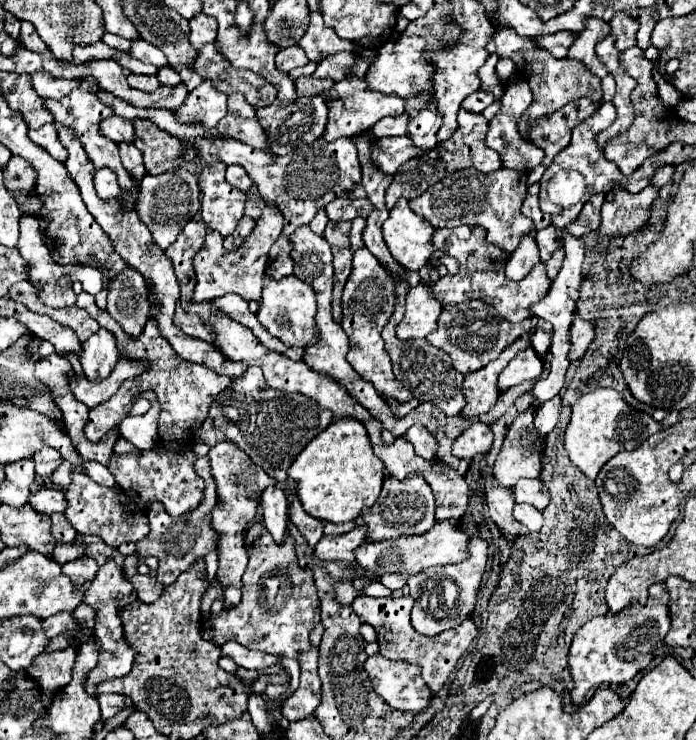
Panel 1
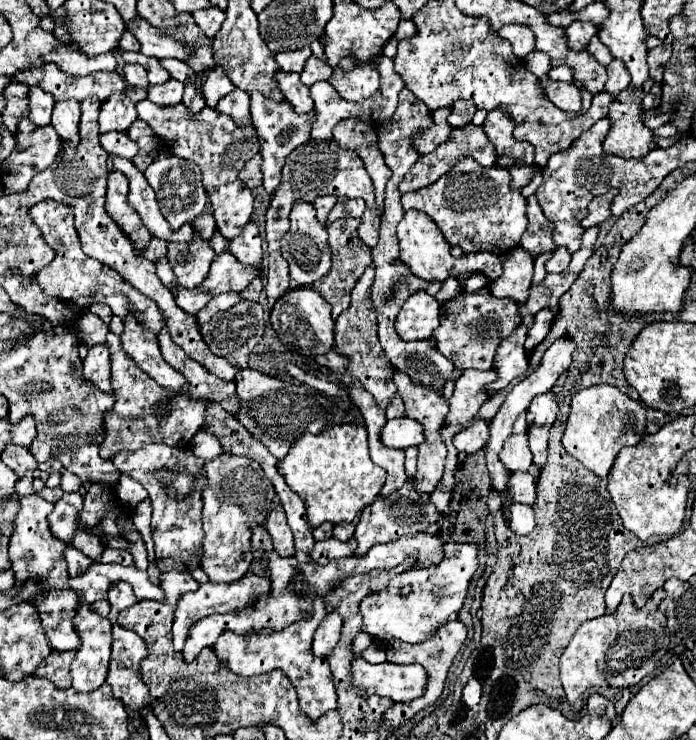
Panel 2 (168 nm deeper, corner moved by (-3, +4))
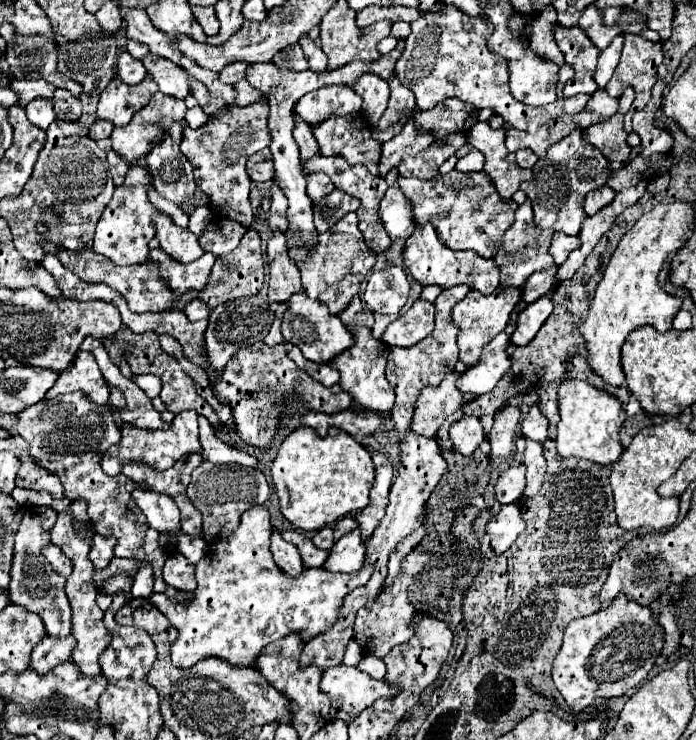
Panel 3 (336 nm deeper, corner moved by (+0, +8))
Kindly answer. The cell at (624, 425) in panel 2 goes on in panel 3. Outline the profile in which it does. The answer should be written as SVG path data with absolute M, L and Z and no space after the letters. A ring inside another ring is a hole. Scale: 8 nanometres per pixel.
M562 381L558 387L558 453L562 457L580 457L602 465L612 465L620 455L620 429L624 425L622 403L586 381Z

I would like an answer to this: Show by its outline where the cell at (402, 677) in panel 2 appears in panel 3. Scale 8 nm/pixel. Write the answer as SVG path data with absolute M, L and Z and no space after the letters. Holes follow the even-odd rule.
M342 663L322 673L320 689L330 697L330 715L346 723L354 721L376 699L394 697L394 689L384 679L374 681L358 667L346 667Z

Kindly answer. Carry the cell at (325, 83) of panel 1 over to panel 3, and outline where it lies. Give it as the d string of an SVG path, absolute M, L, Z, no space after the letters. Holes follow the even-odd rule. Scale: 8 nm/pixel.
M302 35L298 43L300 43L302 51L306 53L306 59L308 59L308 63L310 63L310 69L312 69L312 71L318 71L318 73L326 71L326 63L328 63L326 53L324 53L308 35Z

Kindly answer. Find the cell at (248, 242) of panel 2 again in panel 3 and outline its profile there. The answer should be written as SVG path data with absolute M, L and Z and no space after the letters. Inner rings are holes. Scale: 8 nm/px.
M248 229L248 233L242 237L238 249L216 259L210 279L208 279L206 287L198 293L198 297L208 305L208 309L214 309L216 305L226 303L230 299L256 295L262 289L262 283L264 283L264 259L262 259L260 235L254 229Z

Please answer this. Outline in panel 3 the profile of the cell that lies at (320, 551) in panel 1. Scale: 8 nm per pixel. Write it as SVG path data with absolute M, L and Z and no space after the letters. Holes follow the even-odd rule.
M294 529L282 531L282 537L284 537L286 541L290 541L292 545L298 547L300 557L302 557L302 563L304 563L306 569L310 569L310 567L320 567L320 565L326 561L326 557L328 557L328 551L318 549L318 547L312 543L312 539L304 537L302 533L298 533L298 531L294 531Z

